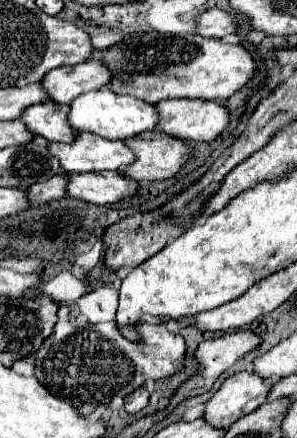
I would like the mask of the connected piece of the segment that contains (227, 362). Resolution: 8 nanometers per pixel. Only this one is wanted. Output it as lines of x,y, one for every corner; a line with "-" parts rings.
253,330
233,332
221,338
201,342
197,348
197,360
201,364
201,372
197,372
191,382
179,388
179,400
181,400
181,394
183,398
187,398
189,390
201,390
201,392
195,392
193,396
207,392
225,370
229,370
239,358
255,350
255,346
259,346
261,342
263,340

